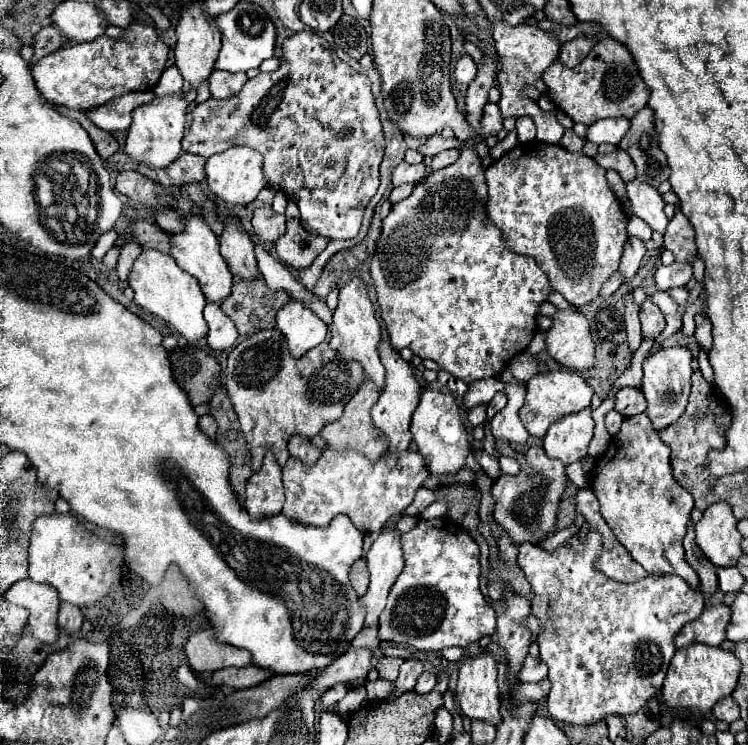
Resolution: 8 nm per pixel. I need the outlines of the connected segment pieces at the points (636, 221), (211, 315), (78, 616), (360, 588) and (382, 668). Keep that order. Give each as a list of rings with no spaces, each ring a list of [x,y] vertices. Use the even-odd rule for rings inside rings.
[[[632,216],[629,219],[627,231],[630,236],[635,236],[643,241],[650,240],[653,234],[653,231],[649,225],[637,216]]]
[[[207,302],[205,306],[205,320],[209,324],[207,344],[211,350],[227,350],[237,340],[235,324],[223,314],[221,306],[215,302]]]
[[[61,602],[61,606],[59,606],[59,628],[71,634],[71,632],[77,632],[81,628],[81,622],[83,622],[81,610],[75,604]]]
[[[359,558],[359,560],[351,566],[349,578],[351,578],[351,584],[353,584],[355,592],[357,592],[359,596],[363,596],[363,594],[367,592],[367,586],[369,586],[369,572],[367,572],[367,562],[365,562],[365,558]]]
[[[383,656],[377,662],[377,670],[379,670],[379,678],[385,680],[395,680],[399,676],[399,666],[403,664],[403,658],[395,658],[395,656]]]

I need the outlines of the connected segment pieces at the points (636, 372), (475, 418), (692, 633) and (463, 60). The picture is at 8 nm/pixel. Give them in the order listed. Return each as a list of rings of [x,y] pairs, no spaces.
[[[644,338],[641,346],[631,360],[629,368],[614,382],[608,397],[614,397],[616,393],[625,386],[640,387],[643,378],[643,362],[647,358],[651,347],[654,344],[653,338]]]
[[[479,404],[468,411],[468,419],[471,422],[471,426],[481,426],[487,420],[487,405]]]
[[[725,604],[707,606],[697,620],[685,624],[679,630],[679,634],[675,636],[675,646],[685,648],[693,642],[721,646],[725,642],[725,628],[729,624],[729,616],[731,616],[731,608]]]
[[[461,56],[455,64],[455,82],[469,86],[477,76],[477,66],[471,56]]]

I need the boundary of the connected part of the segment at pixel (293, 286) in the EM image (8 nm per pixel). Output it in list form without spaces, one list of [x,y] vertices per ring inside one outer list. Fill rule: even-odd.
[[[255,244],[255,256],[259,262],[259,272],[269,288],[285,290],[287,294],[291,294],[293,300],[301,300],[309,310],[313,310],[327,326],[331,324],[331,310],[327,308],[327,304],[321,298],[317,298],[313,292],[303,288],[303,284],[287,270],[283,262],[275,260],[269,252],[265,252],[261,244]]]

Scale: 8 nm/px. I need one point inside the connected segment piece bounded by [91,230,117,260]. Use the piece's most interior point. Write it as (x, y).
(107, 240)

